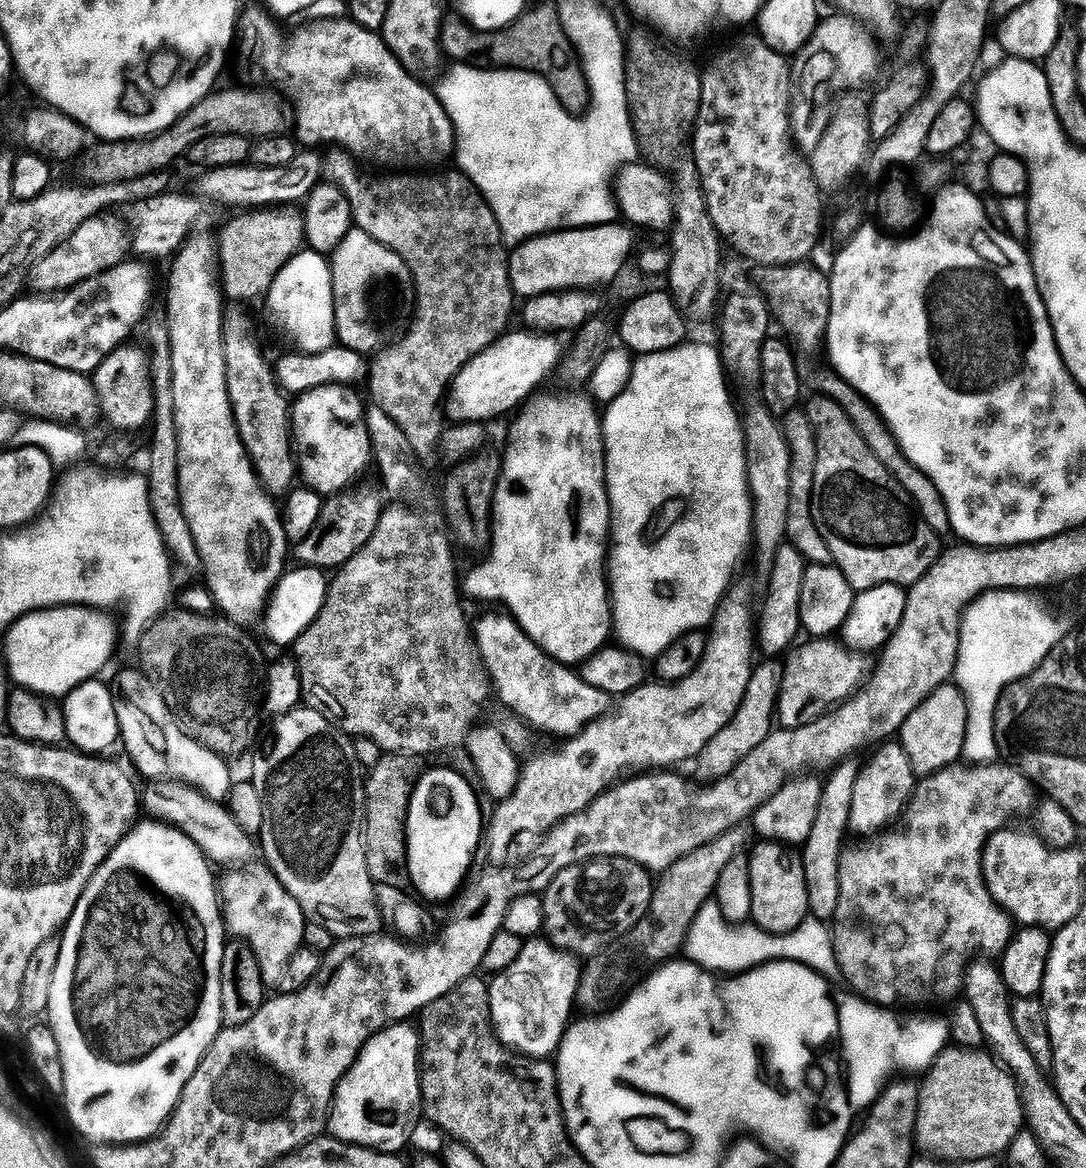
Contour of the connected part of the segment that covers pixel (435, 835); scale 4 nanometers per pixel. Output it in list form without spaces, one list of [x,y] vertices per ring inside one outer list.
[[[436,768],[425,771],[412,795],[408,807],[408,878],[411,887],[417,888],[428,900],[448,900],[459,893],[469,879],[468,871],[476,860],[476,851],[481,851],[482,837],[486,832],[486,816],[480,813],[480,800],[464,776],[452,768]]]

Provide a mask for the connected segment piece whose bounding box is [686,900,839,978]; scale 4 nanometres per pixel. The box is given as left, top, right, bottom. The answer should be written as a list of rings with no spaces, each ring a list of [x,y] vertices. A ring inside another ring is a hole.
[[[715,900],[705,903],[697,914],[694,926],[688,932],[686,956],[689,961],[714,974],[739,974],[782,959],[804,964],[829,978],[839,971],[831,929],[823,921],[809,918],[787,935],[776,936],[750,922],[726,920]]]

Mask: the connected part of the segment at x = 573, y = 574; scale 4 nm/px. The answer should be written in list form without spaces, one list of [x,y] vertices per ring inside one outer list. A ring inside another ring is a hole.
[[[548,396],[541,404],[524,412],[520,420],[525,428],[512,428],[508,432],[508,449],[503,449],[503,472],[499,483],[497,497],[494,501],[492,520],[492,557],[488,562],[476,568],[468,577],[463,577],[462,588],[476,600],[490,600],[496,592],[497,596],[508,608],[513,620],[531,640],[553,660],[560,664],[576,666],[585,662],[593,654],[607,645],[607,638],[613,635],[612,604],[609,600],[608,581],[606,579],[606,561],[609,554],[611,533],[611,506],[608,501],[608,486],[604,478],[604,426],[601,413],[596,413],[597,405],[587,396]]]

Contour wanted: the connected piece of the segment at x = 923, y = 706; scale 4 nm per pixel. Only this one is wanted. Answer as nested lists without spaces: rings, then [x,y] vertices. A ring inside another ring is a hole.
[[[955,683],[944,684],[926,697],[900,727],[898,741],[917,777],[933,776],[944,768],[953,767],[964,755],[968,703]]]

